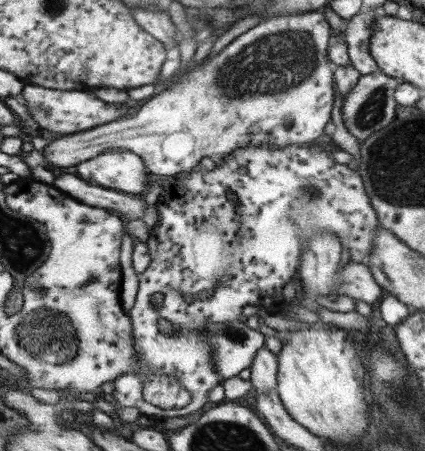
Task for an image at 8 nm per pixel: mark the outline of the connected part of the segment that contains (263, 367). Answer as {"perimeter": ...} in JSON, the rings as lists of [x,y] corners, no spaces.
{"perimeter":[[[268,348],[257,350],[250,367],[250,382],[256,387],[257,393],[273,393],[276,396],[277,364],[277,356]]]}

